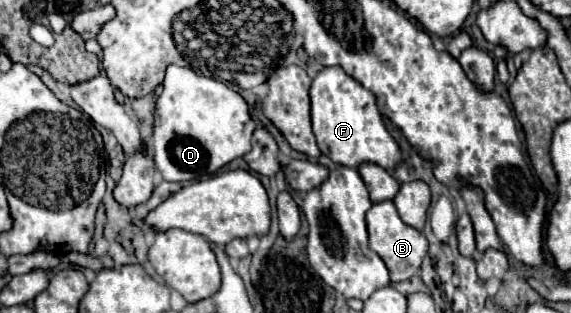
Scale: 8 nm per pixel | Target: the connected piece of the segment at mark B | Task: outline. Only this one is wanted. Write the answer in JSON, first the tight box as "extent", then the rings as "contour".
{"extent":[367,201,427,283],"contour":[[[393,201],[375,203],[367,211],[367,231],[369,231],[369,247],[383,259],[393,283],[405,281],[419,273],[421,261],[427,255],[427,239],[417,229],[413,229],[401,221]]]}

